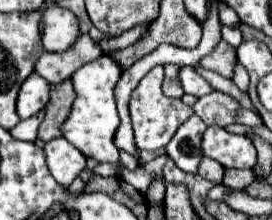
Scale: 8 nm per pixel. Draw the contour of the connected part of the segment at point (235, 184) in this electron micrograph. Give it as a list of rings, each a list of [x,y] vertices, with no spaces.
[[[225,169],[225,177],[223,177],[223,183],[227,187],[233,187],[233,189],[241,189],[241,187],[247,187],[251,185],[255,179],[255,173],[249,169]]]

